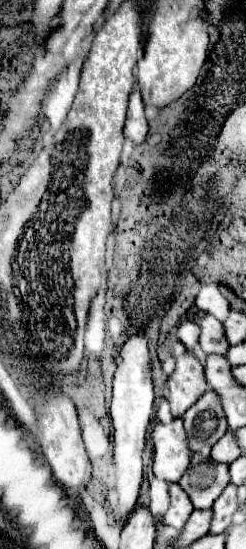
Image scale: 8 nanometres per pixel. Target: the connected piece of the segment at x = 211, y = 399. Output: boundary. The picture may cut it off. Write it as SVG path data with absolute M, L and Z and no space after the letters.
M213 391L203 393L199 401L183 413L183 423L191 453L201 451L203 447L213 447L219 437L227 433L227 421Z

